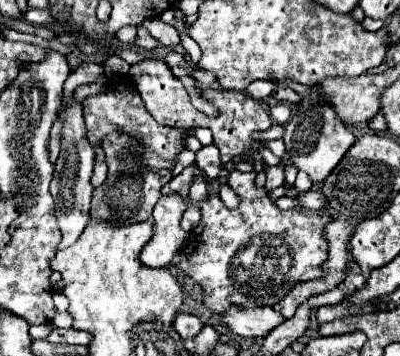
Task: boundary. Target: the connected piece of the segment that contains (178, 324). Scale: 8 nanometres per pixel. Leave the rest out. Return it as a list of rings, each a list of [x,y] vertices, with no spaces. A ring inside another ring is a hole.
[[[179,311],[173,321],[173,329],[181,335],[181,339],[189,339],[189,337],[197,335],[201,331],[201,327],[203,327],[203,323],[199,317],[183,313],[183,311]]]

